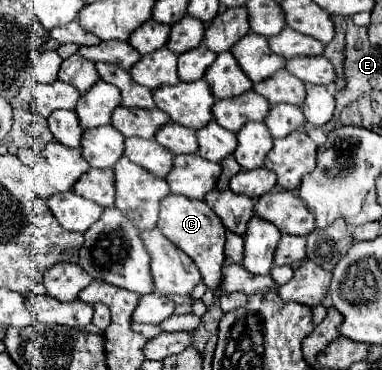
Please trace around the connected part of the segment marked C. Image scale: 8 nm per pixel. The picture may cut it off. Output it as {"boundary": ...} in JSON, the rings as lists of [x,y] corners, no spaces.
{"boundary":[[[167,195],[165,201],[161,201],[157,227],[171,243],[175,243],[181,251],[185,251],[195,261],[195,265],[203,275],[203,283],[209,289],[217,289],[223,275],[221,267],[223,267],[225,227],[221,225],[221,219],[209,209],[209,205],[205,205],[205,201],[189,199],[185,195]]]}

